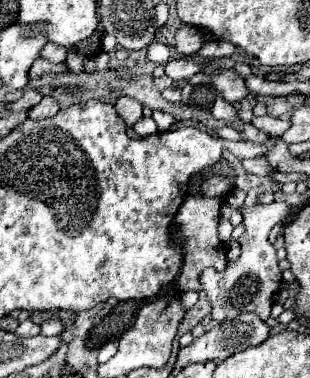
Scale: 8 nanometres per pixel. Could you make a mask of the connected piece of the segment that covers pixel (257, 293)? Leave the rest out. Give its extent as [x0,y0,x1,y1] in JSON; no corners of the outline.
[200,200,292,322]

